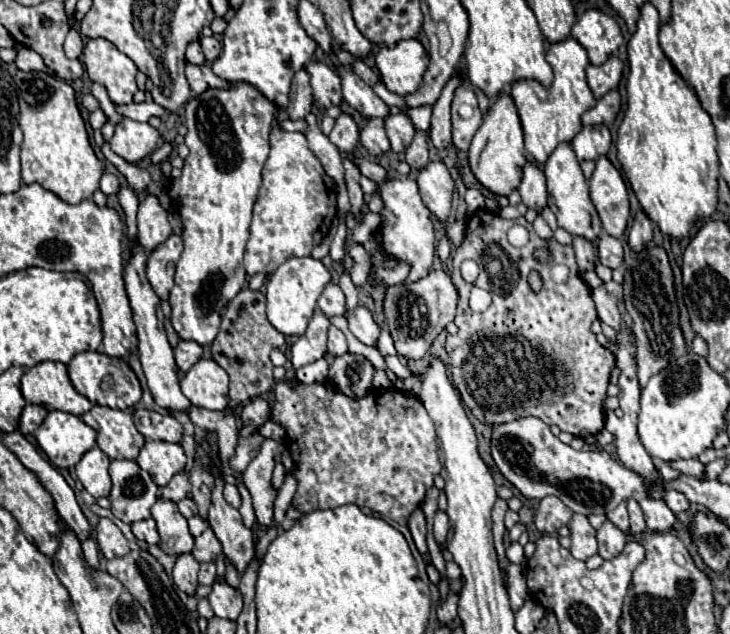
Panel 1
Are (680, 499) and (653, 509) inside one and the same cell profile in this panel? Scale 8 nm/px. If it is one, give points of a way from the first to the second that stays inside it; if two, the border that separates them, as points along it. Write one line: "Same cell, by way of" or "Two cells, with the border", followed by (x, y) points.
Two cells, with the border (664, 499), (666, 501), (666, 504), (668, 505), (668, 508), (670, 508), (670, 510), (672, 510), (672, 512), (674, 512), (675, 515), (677, 515)

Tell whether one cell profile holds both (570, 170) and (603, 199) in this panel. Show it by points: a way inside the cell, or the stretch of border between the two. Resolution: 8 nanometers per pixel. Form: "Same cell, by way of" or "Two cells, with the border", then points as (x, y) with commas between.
Two cells, with the border (589, 181), (589, 195), (592, 199), (592, 202), (594, 203), (594, 206), (596, 207), (596, 210), (598, 211), (604, 232)

